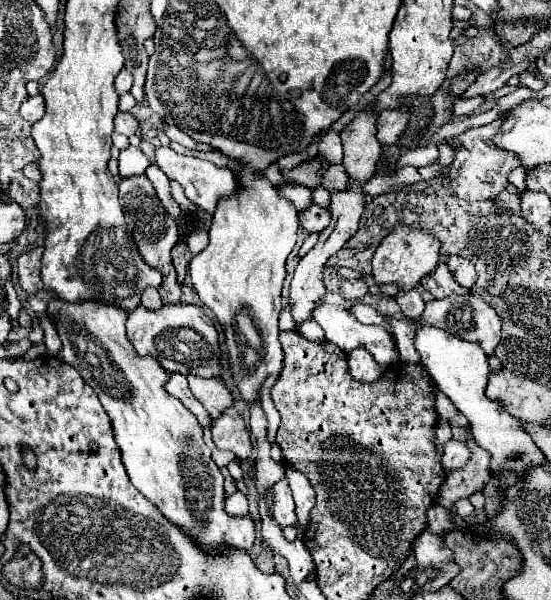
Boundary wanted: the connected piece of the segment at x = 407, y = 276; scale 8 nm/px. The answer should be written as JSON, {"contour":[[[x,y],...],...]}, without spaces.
{"contour":[[[396,226],[376,248],[374,258],[372,258],[372,276],[376,282],[396,282],[404,290],[416,288],[420,278],[430,274],[434,266],[440,260],[440,242],[430,234],[428,230],[422,228],[412,228],[412,226]]]}

